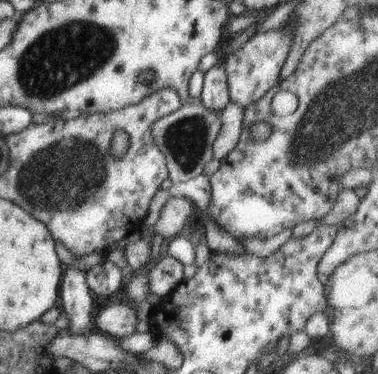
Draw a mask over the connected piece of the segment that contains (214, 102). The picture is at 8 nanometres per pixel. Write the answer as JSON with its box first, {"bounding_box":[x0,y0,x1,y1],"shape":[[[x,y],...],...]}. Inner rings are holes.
{"bounding_box":[201,64,231,112],"shape":[[[218,64],[205,73],[201,96],[202,105],[210,111],[221,112],[231,102],[225,66]]]}

